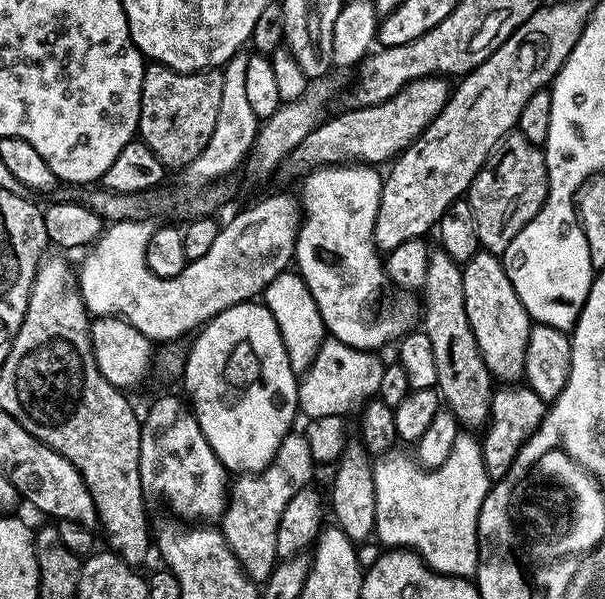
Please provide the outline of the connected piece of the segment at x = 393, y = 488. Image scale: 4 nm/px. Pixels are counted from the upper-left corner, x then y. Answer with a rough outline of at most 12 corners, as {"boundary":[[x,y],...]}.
{"boundary":[[461,430],[425,471],[373,464],[376,539],[476,577],[491,481]]}

